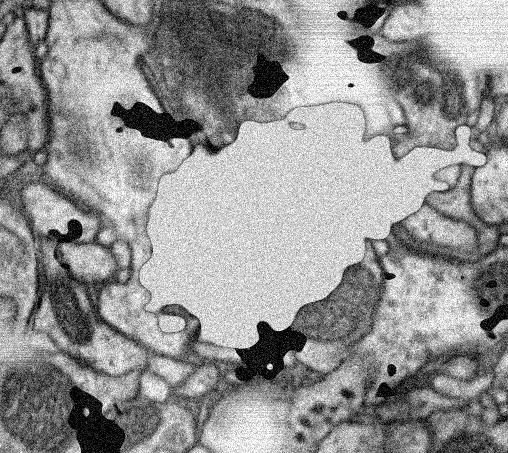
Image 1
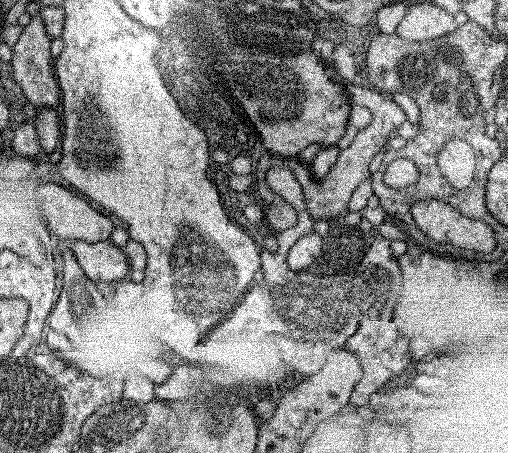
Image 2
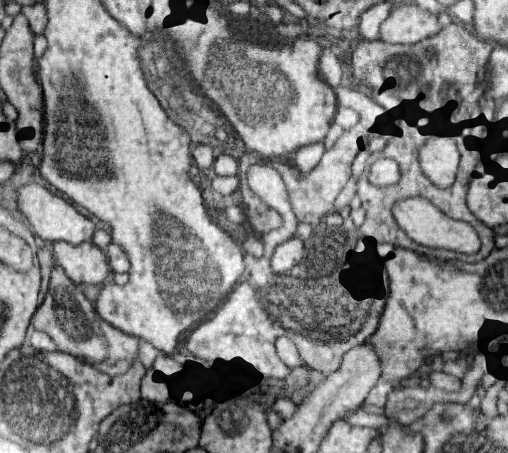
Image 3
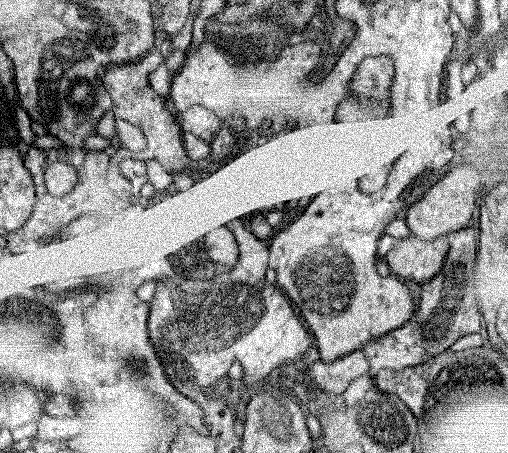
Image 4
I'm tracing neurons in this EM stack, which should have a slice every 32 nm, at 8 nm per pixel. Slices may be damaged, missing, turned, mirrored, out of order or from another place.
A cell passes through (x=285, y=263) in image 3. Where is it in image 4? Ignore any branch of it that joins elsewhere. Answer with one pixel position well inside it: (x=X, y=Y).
(x=220, y=244)

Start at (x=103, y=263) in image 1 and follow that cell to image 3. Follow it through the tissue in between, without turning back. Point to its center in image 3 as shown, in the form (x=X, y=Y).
(x=84, y=264)

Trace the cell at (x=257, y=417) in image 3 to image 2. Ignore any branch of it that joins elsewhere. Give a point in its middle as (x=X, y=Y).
(x=222, y=433)

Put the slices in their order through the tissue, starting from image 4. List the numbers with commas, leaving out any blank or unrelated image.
4, 1, 2, 3

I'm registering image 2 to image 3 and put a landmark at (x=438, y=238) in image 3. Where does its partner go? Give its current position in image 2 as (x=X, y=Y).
(x=454, y=237)

